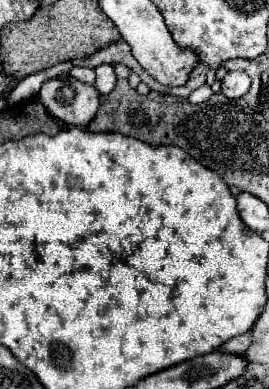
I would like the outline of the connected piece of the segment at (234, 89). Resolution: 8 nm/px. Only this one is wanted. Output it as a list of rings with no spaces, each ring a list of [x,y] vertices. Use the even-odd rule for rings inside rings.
[[[229,71],[223,79],[223,87],[221,87],[221,93],[227,97],[227,99],[239,99],[243,97],[251,87],[251,77],[247,77],[247,73],[241,73],[241,71]]]

